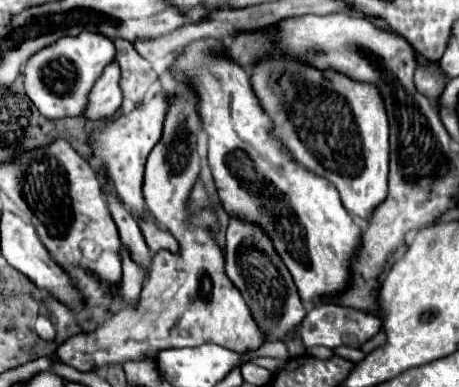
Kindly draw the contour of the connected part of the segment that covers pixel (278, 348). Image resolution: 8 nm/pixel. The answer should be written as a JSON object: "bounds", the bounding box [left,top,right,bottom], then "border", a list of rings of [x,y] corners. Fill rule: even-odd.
{"bounds":[243,342,287,361],"border":[[[267,342],[259,350],[243,355],[243,360],[248,361],[254,357],[287,358],[287,348],[283,342]]]}

